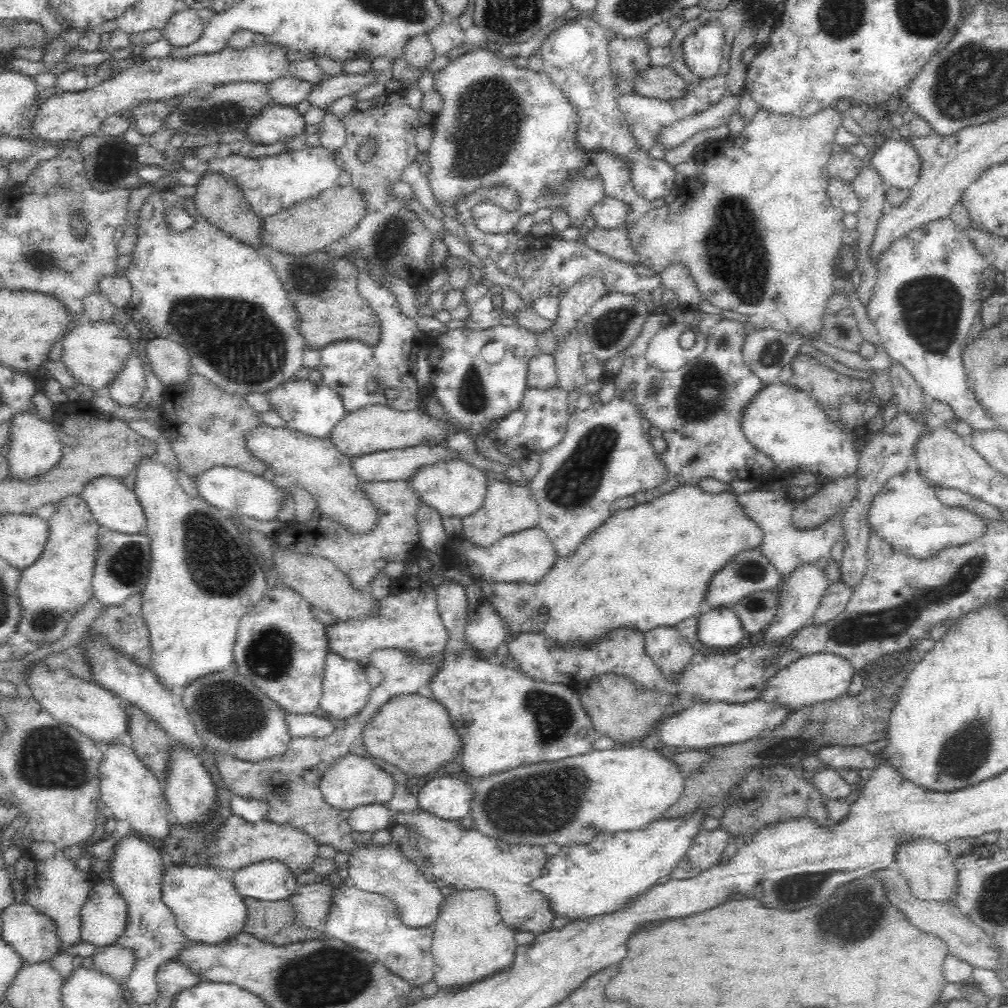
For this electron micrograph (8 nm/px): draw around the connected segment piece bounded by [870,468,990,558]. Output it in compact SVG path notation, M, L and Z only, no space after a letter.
M906 469L900 474L894 475L882 487L882 490L874 497L872 506L870 506L870 528L876 529L886 541L890 541L898 551L906 551L916 557L932 556L938 554L945 548L956 548L964 546L968 542L974 542L988 534L988 519L985 516L976 513L974 509L964 509L964 507L946 506L937 497L936 490L922 475L916 470Z

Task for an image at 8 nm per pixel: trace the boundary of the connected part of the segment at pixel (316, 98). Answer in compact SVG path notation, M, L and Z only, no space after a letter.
M370 71L365 74L345 74L331 77L324 77L319 83L316 83L306 95L306 102L314 108L321 108L325 112L330 108L335 100L338 100L345 94L356 94L368 84L374 84L378 79L375 76L375 71Z

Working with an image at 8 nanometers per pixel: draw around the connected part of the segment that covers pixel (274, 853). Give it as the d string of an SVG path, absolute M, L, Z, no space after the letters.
M233 814L226 820L220 836L210 846L210 854L212 862L216 864L215 868L237 871L258 862L280 860L298 876L310 871L310 866L314 864L320 852L320 845L320 841L314 835L294 828L290 823L280 824L269 817L258 822L248 822Z

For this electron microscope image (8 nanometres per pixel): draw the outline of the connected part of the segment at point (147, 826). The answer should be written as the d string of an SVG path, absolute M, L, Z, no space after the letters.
M128 742L104 750L105 760L100 764L99 775L100 798L106 811L117 821L129 822L130 830L136 830L142 836L164 840L170 834L173 819L161 782L146 765L142 765Z

